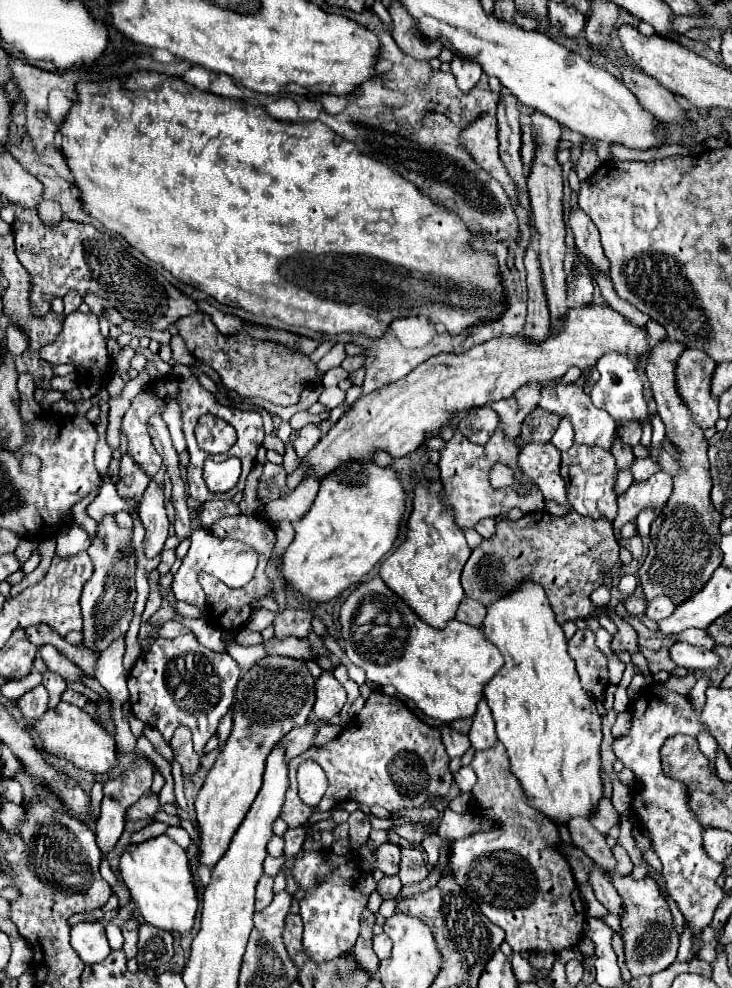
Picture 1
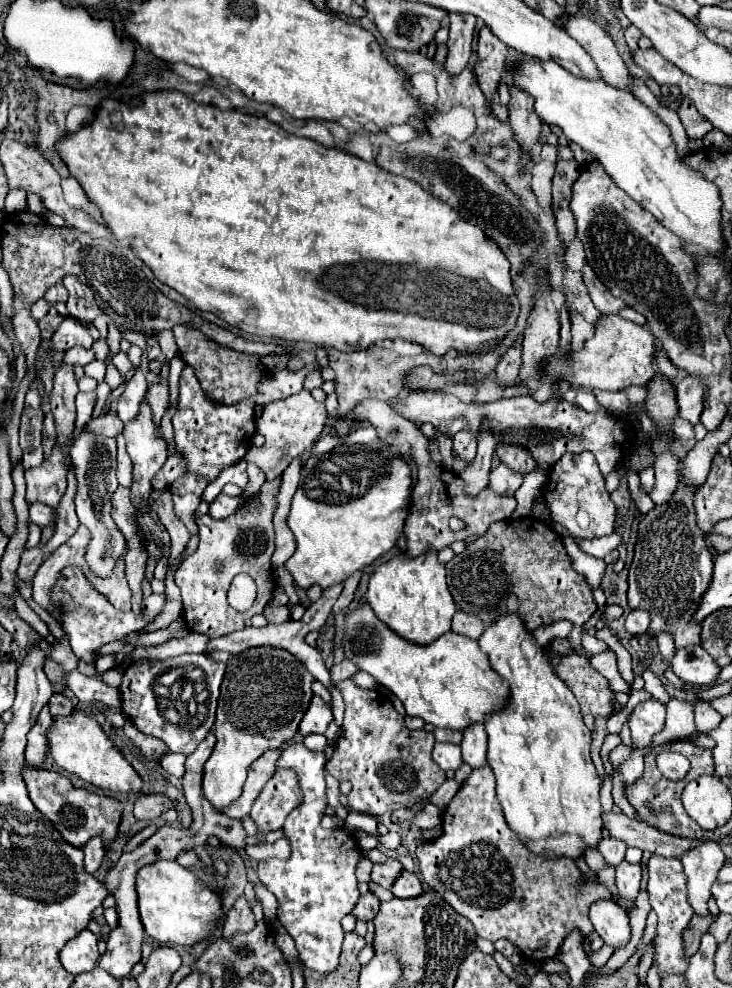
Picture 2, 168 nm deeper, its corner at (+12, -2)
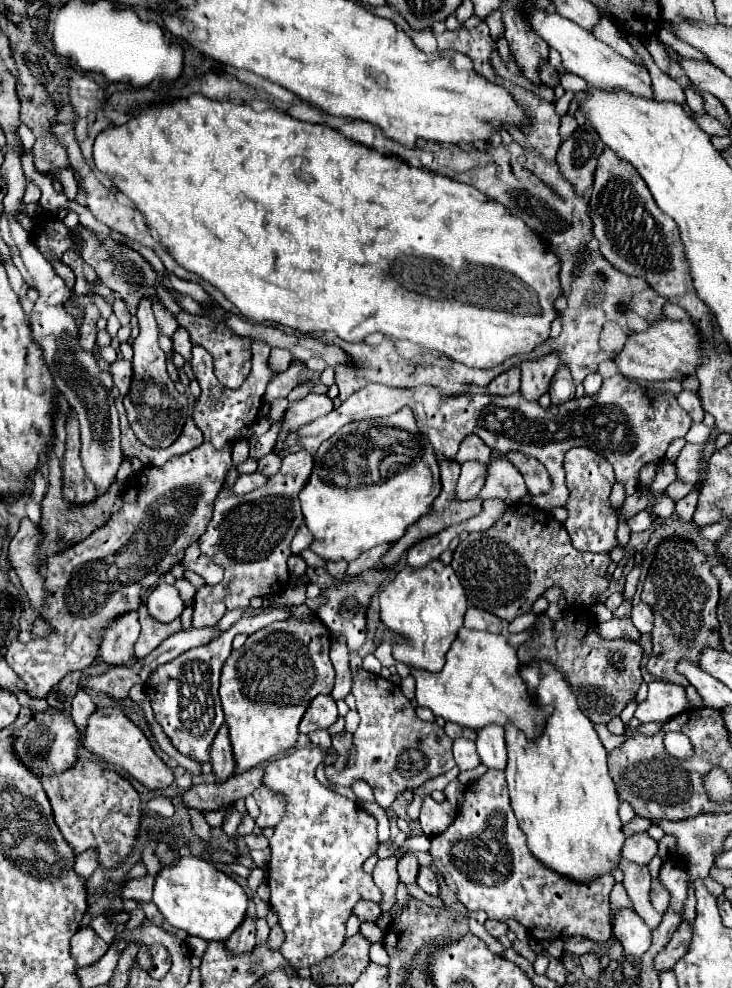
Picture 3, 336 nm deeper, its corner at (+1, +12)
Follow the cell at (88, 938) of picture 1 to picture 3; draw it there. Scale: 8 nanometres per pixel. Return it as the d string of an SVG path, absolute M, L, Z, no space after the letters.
M89 927L79 929L71 937L71 957L75 959L77 967L89 967L99 961L107 953L109 945Z

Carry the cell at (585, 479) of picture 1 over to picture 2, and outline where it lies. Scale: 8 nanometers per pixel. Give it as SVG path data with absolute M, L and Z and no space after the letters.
M590 451L566 453L548 471L548 485L544 487L544 499L550 505L552 521L566 527L574 537L602 537L614 531L616 505L612 503L606 487L604 475Z

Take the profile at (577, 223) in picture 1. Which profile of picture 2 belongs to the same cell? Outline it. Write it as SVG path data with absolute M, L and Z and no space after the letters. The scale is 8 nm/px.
M588 263L582 269L582 279L584 279L584 285L588 287L588 293L592 297L592 303L596 305L596 309L602 315L618 313L626 305L622 299L612 297L612 293L608 291L608 287L604 287L604 283L600 283L600 279L594 275L594 271L592 271L592 267Z

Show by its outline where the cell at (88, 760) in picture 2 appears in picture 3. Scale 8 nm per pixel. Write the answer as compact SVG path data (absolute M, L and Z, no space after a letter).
M117 707L97 709L89 717L83 747L89 753L101 757L103 761L113 763L117 771L131 775L133 779L137 779L141 785L149 789L167 789L173 783L173 769L159 759L159 755L153 751L147 737L143 735L143 731Z

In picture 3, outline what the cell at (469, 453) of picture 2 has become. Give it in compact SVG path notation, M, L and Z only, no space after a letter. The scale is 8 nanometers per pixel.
M467 437L463 445L459 447L459 453L455 455L457 463L465 461L479 461L479 463L489 463L491 461L491 449L479 441L479 437Z

